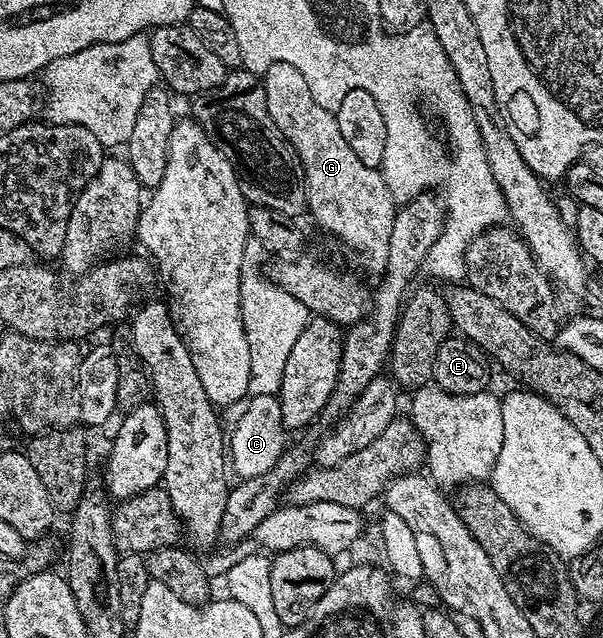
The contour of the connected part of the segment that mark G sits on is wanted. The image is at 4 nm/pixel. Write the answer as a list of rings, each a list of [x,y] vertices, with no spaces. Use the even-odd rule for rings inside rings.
[[[277,62],[267,68],[261,75],[260,88],[266,97],[266,107],[276,124],[276,128],[286,137],[290,147],[300,156],[304,176],[306,177],[306,204],[309,217],[314,217],[328,233],[339,238],[354,254],[363,258],[362,266],[371,270],[374,276],[381,275],[386,269],[388,260],[388,240],[392,237],[392,220],[396,213],[396,203],[388,192],[388,184],[382,179],[381,169],[360,164],[348,148],[344,136],[340,136],[340,128],[335,111],[320,108],[316,104],[316,96],[312,96],[312,88],[308,88],[308,80],[292,64]]]

